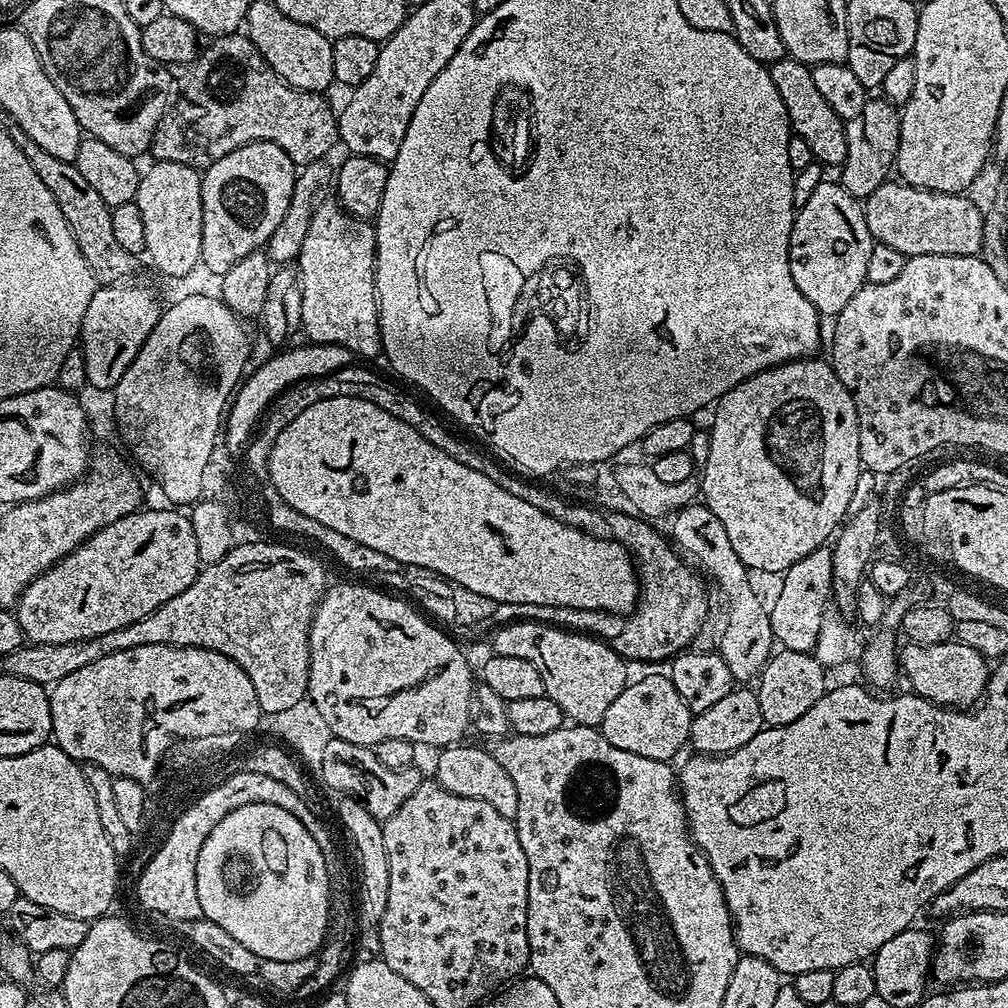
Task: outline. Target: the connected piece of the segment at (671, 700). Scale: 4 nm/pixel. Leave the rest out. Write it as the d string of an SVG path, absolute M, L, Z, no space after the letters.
M671 675L644 676L641 680L633 679L624 689L618 698L614 698L610 710L606 710L606 718L602 718L599 730L610 742L610 746L618 746L618 750L630 750L630 754L642 754L642 758L654 758L655 760L671 761L671 756L680 752L683 744L689 743L692 734L693 712L682 702L678 690L674 690L674 682Z

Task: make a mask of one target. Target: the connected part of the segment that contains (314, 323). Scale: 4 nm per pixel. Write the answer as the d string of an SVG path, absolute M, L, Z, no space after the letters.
M329 198L328 201L320 202L317 204L316 208L313 210L313 216L310 218L310 226L307 227L306 238L303 239L301 252L294 261L295 267L298 269L300 274L300 289L302 290L302 318L300 319L300 326L303 332L303 335L308 335L307 338L313 344L333 344L334 346L345 347L346 350L352 352L353 357L360 358L360 356L380 356L382 349L380 347L380 307L376 301L376 230L375 227L367 220L359 220L358 217L352 216L344 208L340 207L339 203L335 199Z

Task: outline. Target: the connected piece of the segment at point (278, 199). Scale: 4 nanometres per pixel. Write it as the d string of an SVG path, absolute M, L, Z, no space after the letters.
M254 142L218 158L203 169L202 186L202 254L200 264L208 267L216 278L224 276L232 266L242 262L251 252L267 245L279 222L285 217L294 191L297 165L270 142Z

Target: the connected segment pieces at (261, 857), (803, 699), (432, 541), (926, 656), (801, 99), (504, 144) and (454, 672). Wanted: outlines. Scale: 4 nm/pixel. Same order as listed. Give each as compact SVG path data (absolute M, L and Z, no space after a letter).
M277 804L240 806L238 810L232 810L210 832L210 838L206 838L206 842L202 844L202 854L198 856L198 902L204 911L203 919L222 926L222 930L226 930L226 934L230 934L230 938L238 938L238 942L242 942L242 946L246 946L246 950L250 950L262 958L290 962L315 957L324 946L330 932L328 899L332 896L332 884L328 881L328 870L330 870L330 864L320 853L318 842L314 842L314 838L310 838L310 831L306 830L306 826L302 826L302 822L298 822L298 818L294 818L294 814L290 814L290 810L282 810L282 806Z
M780 650L769 656L754 688L758 706L762 706L765 725L777 728L802 718L802 714L806 714L806 710L810 710L810 706L814 706L814 702L818 702L818 698L824 696L824 674L826 668L816 660L812 652Z
M332 397L319 400L294 422L290 422L278 434L278 438L268 450L268 478L267 483L274 486L277 497L286 502L298 514L306 514L306 518L320 522L322 526L330 530L338 530L341 534L368 546L379 553L386 554L389 558L396 559L401 566L408 564L412 568L424 568L425 573L435 574L443 579L451 580L454 584L460 584L463 588L474 590L474 594L482 594L490 598L497 605L510 603L533 603L534 606L546 606L556 608L580 608L584 612L610 612L613 614L624 614L631 609L638 599L638 577L637 565L634 563L632 553L624 548L615 538L604 540L603 535L591 536L574 526L566 526L558 522L558 518L548 516L544 520L490 520L490 508L492 498L498 494L498 482L490 482L486 474L478 474L478 470L470 470L470 466L462 466L458 458L450 458L446 450L438 450L413 426L406 426L405 422L394 418L394 414L388 414L381 407L364 401L362 398L354 397Z
M955 640L940 644L908 642L905 645L898 652L900 667L915 695L926 698L932 704L953 710L975 707L983 699L991 676L991 667L989 661L976 650Z
M785 58L770 65L770 71L774 78L774 86L778 86L778 94L782 94L788 121L792 123L792 131L802 138L802 142L806 142L806 146L810 146L813 161L824 166L843 165L846 158L846 124L838 114L834 114L830 102L822 98L814 82L811 67L797 60Z
M517 79L507 80L501 89L501 95L496 98L494 110L487 118L486 138L483 145L487 145L487 153L498 156L498 166L513 179L525 180L538 170L539 153L539 122L538 105L534 101L534 94L528 84Z
M459 643L454 645L454 658L444 662L448 668L444 668L440 676L432 678L418 690L396 696L384 710L366 710L364 706L358 706L358 702L348 702L348 730L358 730L358 744L374 746L378 742L386 742L388 738L406 738L406 742L417 746L429 744L433 750L459 745L468 728L470 732L474 720L474 670L466 670L470 660L466 654L458 654L460 647Z

